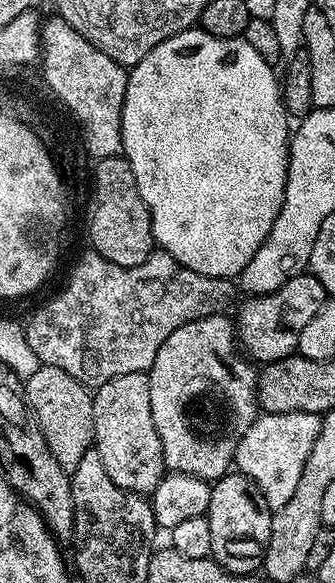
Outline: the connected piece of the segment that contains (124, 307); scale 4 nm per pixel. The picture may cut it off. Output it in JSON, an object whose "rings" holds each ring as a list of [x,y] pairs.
{"rings":[[[91,250],[85,252],[85,256],[73,266],[72,273],[69,274],[68,281],[64,284],[64,289],[53,300],[46,301],[29,318],[28,324],[23,325],[26,342],[30,342],[30,350],[34,350],[34,354],[38,354],[41,364],[58,366],[58,370],[66,370],[66,374],[70,374],[70,378],[74,378],[79,384],[85,386],[99,386],[110,382],[110,378],[119,378],[121,374],[148,373],[154,366],[154,357],[158,354],[158,346],[162,346],[162,342],[166,342],[166,338],[170,338],[170,334],[174,334],[174,330],[178,330],[178,326],[186,326],[186,322],[194,322],[198,318],[223,313],[225,311],[224,307],[235,298],[236,292],[238,293],[237,285],[231,279],[222,276],[198,274],[194,270],[179,264],[169,252],[163,250],[152,251],[150,258],[146,258],[146,262],[142,262],[142,266],[130,266],[129,268],[126,266],[114,266],[114,262],[106,262],[106,258],[102,258],[97,252]]]}

